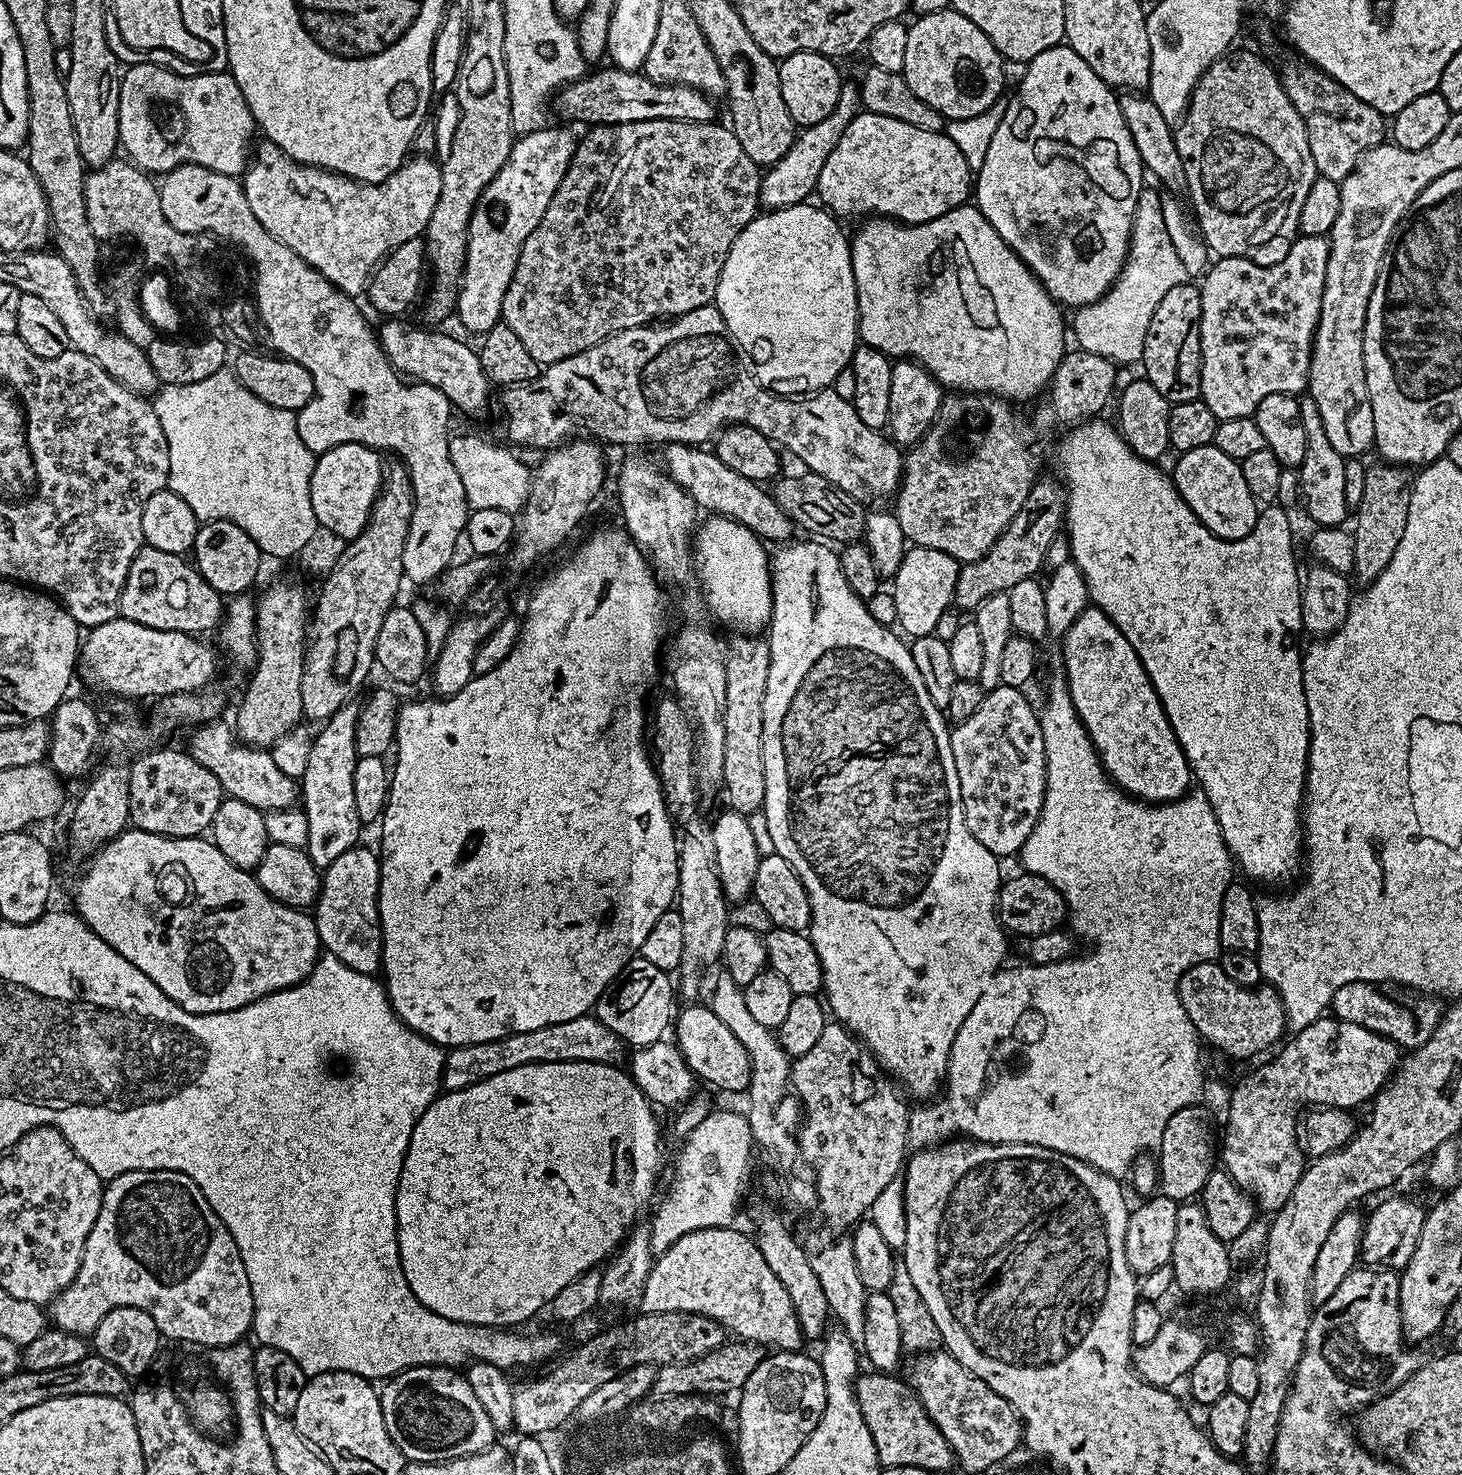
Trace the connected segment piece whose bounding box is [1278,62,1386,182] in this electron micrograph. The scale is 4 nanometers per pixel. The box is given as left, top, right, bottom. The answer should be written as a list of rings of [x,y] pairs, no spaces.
[[[1307,62],[1299,63],[1288,64],[1284,69],[1281,67],[1278,72],[1280,81],[1290,102],[1294,102],[1294,110],[1298,110],[1298,114],[1302,114],[1302,122],[1306,122],[1306,134],[1310,138],[1310,154],[1314,154],[1314,166],[1317,173],[1321,177],[1339,182],[1352,173],[1361,154],[1385,143],[1386,117],[1378,110],[1374,110],[1374,106],[1354,98],[1354,94],[1350,94],[1346,86],[1342,86],[1320,69],[1313,68]]]

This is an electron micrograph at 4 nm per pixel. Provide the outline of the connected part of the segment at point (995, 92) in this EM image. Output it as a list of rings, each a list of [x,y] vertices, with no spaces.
[[[947,8],[938,14],[926,14],[913,21],[906,38],[906,66],[902,75],[910,90],[914,90],[922,102],[934,106],[934,110],[941,112],[948,120],[961,120],[974,118],[974,114],[982,114],[982,110],[990,110],[990,106],[1005,95],[1006,85],[1002,74],[1004,57],[994,42],[990,42],[990,38],[986,38],[986,34],[982,34],[974,22],[970,22],[970,18]]]

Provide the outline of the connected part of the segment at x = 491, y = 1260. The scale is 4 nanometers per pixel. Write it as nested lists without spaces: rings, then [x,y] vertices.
[[[598,1062],[527,1064],[494,1074],[494,1078],[486,1078],[469,1088],[437,1095],[414,1126],[396,1191],[396,1241],[400,1265],[414,1298],[418,1298],[422,1306],[434,1310],[434,1314],[442,1314],[442,1318],[487,1328],[512,1330],[520,1326],[516,1324],[526,1323],[535,1312],[543,1313],[558,1290],[570,1286],[570,1282],[582,1273],[603,1265],[632,1231],[638,1220],[636,1215],[648,1203],[653,1203],[652,1191],[660,1176],[660,1128],[656,1125],[655,1114],[653,1104],[644,1097],[642,1090],[638,1090],[623,1067]]]

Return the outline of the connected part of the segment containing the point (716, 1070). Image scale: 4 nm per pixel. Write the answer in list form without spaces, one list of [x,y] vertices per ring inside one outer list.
[[[692,1002],[689,1008],[679,1009],[674,1020],[674,1043],[680,1049],[684,1060],[688,1063],[688,1069],[695,1074],[697,1081],[713,1084],[724,1092],[747,1093],[750,1082],[750,1058],[746,1054],[746,1046],[734,1038],[730,1026],[714,1014],[711,1007],[704,1008],[700,1002]]]

